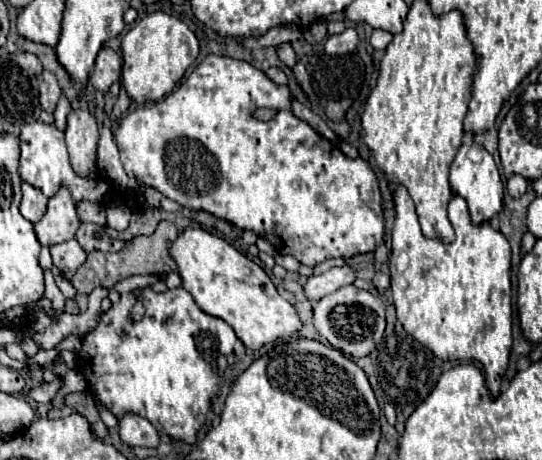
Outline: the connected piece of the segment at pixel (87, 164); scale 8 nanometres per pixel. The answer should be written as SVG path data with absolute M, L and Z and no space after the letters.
M73 109L67 117L67 149L73 171L81 177L97 177L97 141L99 131L95 117L89 111Z

